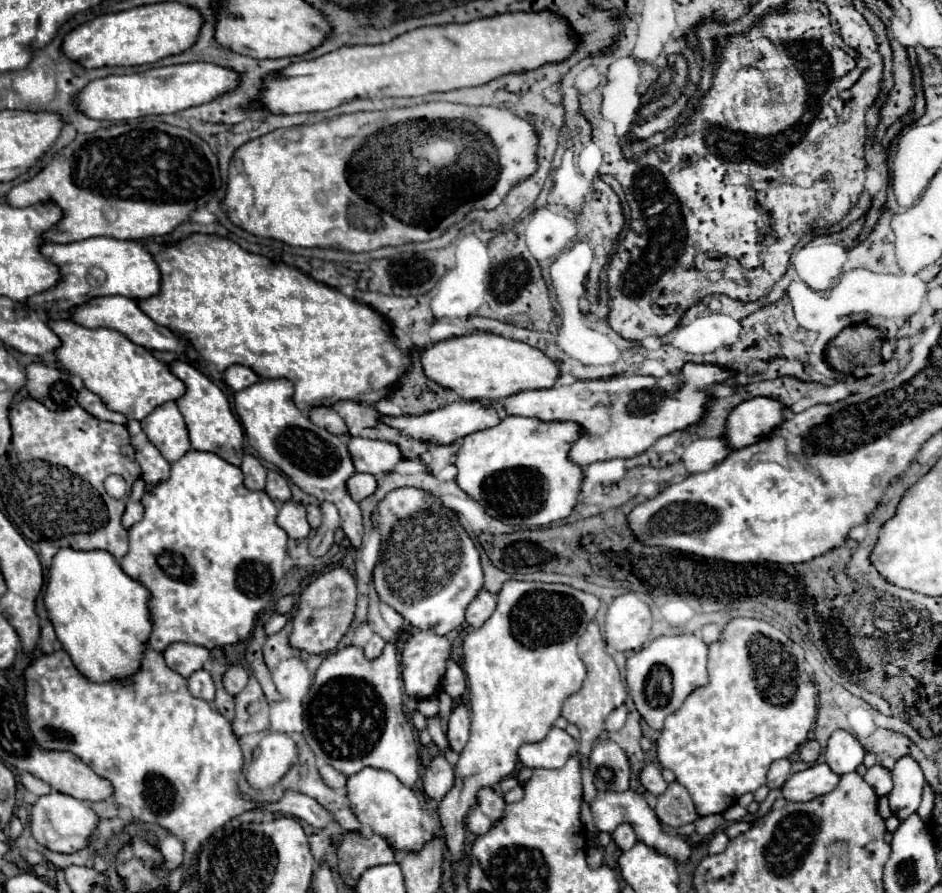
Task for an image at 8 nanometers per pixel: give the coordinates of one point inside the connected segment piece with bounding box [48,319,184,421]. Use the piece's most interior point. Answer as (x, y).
(129, 379)

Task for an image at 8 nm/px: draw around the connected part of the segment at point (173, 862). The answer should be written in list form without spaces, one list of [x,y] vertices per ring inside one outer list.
[[[164,835],[164,839],[160,839],[160,851],[162,851],[162,857],[164,857],[162,867],[166,871],[174,871],[182,863],[184,845],[174,835]]]

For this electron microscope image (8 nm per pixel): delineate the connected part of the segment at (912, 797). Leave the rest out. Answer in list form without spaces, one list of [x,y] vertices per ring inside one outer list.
[[[902,757],[892,771],[892,783],[894,789],[888,795],[890,809],[898,817],[898,821],[904,821],[912,813],[916,813],[922,801],[922,789],[926,781],[920,765],[912,757]]]

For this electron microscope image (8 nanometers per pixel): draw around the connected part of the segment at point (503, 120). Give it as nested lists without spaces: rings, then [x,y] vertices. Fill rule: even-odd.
[[[426,103],[426,105],[416,105],[416,107],[406,107],[406,109],[390,109],[390,111],[382,111],[382,113],[368,113],[376,119],[386,119],[386,123],[394,121],[414,121],[414,117],[426,117],[426,121],[474,121],[474,125],[478,125],[478,129],[486,129],[486,133],[490,133],[490,141],[494,141],[494,145],[498,145],[498,157],[502,157],[502,177],[498,177],[498,185],[494,185],[494,189],[490,189],[490,193],[486,193],[486,197],[478,197],[478,205],[474,205],[474,209],[486,209],[492,211],[496,209],[504,197],[510,193],[510,189],[514,185],[518,185],[520,181],[532,177],[538,171],[538,133],[532,127],[532,123],[528,123],[526,119],[510,113],[508,109],[498,109],[498,107],[472,107],[472,105],[456,105],[456,103]]]

